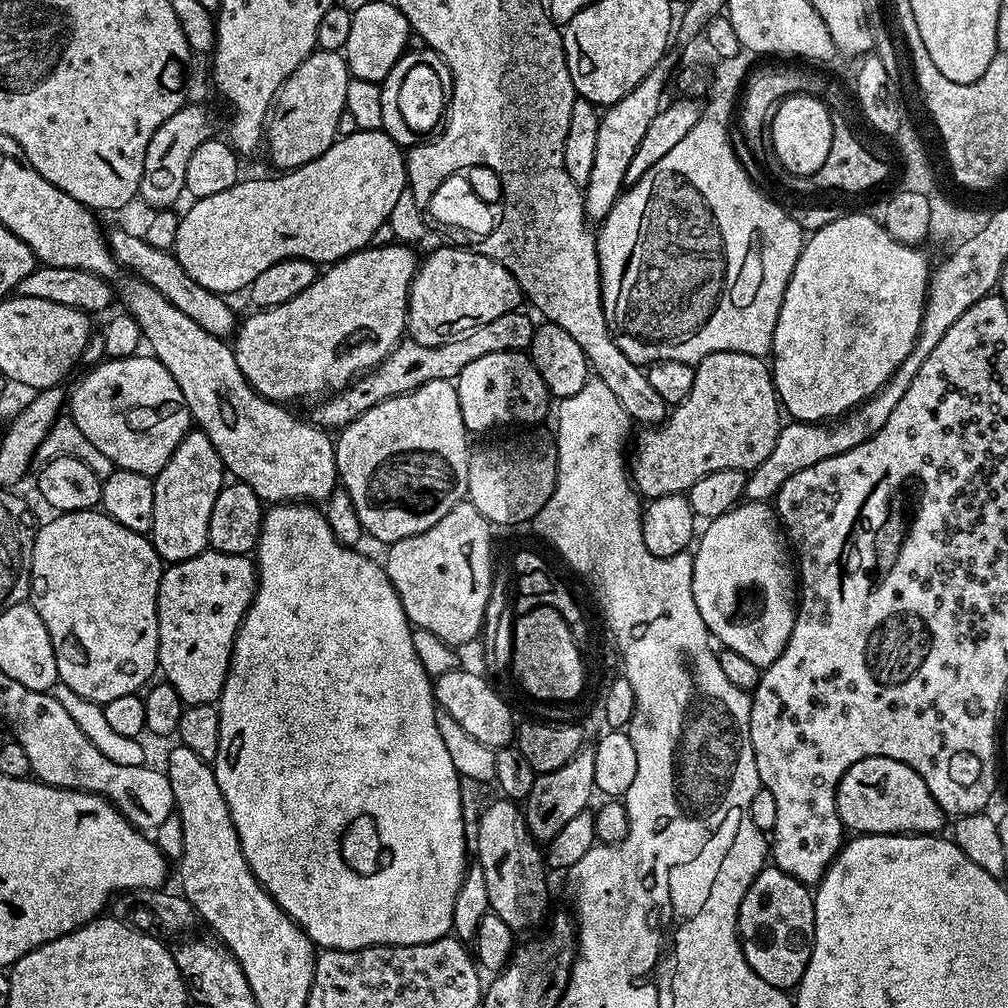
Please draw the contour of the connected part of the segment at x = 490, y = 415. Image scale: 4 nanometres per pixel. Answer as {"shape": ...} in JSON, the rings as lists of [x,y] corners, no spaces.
{"shape":[[[527,351],[485,354],[470,362],[454,383],[462,422],[472,434],[504,428],[507,424],[536,424],[548,412],[548,387]]]}

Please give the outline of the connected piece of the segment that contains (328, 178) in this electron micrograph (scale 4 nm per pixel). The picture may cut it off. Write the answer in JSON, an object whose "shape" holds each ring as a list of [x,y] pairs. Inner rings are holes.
{"shape":[[[352,130],[349,136],[341,135],[337,138],[321,156],[314,158],[314,162],[306,162],[300,168],[285,171],[283,174],[276,174],[280,176],[274,177],[273,180],[247,180],[247,178],[244,178],[234,186],[230,186],[230,190],[222,190],[222,194],[210,194],[210,198],[202,198],[192,202],[192,205],[188,208],[188,213],[183,213],[180,216],[174,249],[176,261],[180,263],[182,270],[186,270],[186,274],[190,274],[190,278],[194,278],[194,282],[198,282],[198,286],[217,294],[229,294],[228,292],[240,292],[243,288],[245,291],[254,282],[254,278],[258,278],[258,274],[262,274],[262,270],[274,266],[274,262],[282,262],[290,258],[302,258],[312,261],[317,266],[331,266],[336,261],[349,256],[350,253],[369,247],[374,232],[378,226],[388,222],[390,210],[394,210],[398,198],[409,187],[405,149],[403,147],[400,149],[386,133],[387,131],[384,130],[378,132]]]}

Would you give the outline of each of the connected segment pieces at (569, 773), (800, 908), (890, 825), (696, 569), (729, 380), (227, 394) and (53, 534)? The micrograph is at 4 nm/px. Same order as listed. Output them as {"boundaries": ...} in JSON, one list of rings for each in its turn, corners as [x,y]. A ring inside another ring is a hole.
{"boundaries":[[[[585,746],[580,749],[566,766],[558,766],[558,770],[539,773],[534,782],[534,790],[530,790],[523,809],[524,818],[533,837],[540,842],[552,840],[566,822],[574,818],[574,814],[582,814],[589,807],[592,796],[596,792],[594,782],[594,751]]],[[[766,866],[754,878],[754,882],[746,890],[742,898],[740,912],[737,915],[740,947],[744,950],[744,962],[751,966],[770,986],[783,990],[795,989],[799,984],[806,966],[810,962],[810,954],[814,946],[814,906],[816,901],[809,885],[798,878],[786,874],[775,866]]],[[[867,756],[862,762],[854,762],[836,787],[836,809],[838,818],[845,829],[852,834],[866,836],[898,836],[901,834],[936,834],[946,820],[946,814],[938,806],[934,794],[930,794],[930,786],[906,762],[898,762],[885,756]]],[[[741,502],[726,514],[707,521],[706,527],[705,532],[703,529],[699,533],[692,557],[692,593],[698,614],[702,614],[709,633],[717,641],[720,639],[725,649],[736,651],[761,670],[769,668],[782,654],[794,630],[798,607],[798,572],[780,517],[771,503]]],[[[719,352],[718,354],[710,354],[706,358],[702,358],[700,363],[695,365],[696,373],[694,374],[694,386],[690,386],[690,394],[686,394],[686,398],[681,404],[675,405],[669,411],[668,417],[658,425],[645,427],[640,430],[636,436],[636,449],[630,452],[630,479],[633,488],[641,497],[648,500],[657,500],[659,496],[666,494],[684,494],[690,486],[694,486],[694,482],[698,482],[698,478],[706,478],[706,474],[714,474],[714,470],[738,470],[739,472],[750,473],[754,468],[770,457],[770,452],[774,449],[775,440],[779,436],[782,427],[782,405],[776,394],[776,386],[772,383],[772,374],[769,365],[765,363],[759,356],[751,356],[750,354],[742,354],[741,352]]],[[[131,274],[125,275],[125,280],[121,282],[120,288],[118,284],[118,300],[125,304],[123,306],[126,312],[136,320],[140,327],[140,335],[149,344],[151,355],[155,356],[158,362],[162,362],[162,366],[166,366],[166,370],[170,370],[170,374],[174,378],[174,382],[178,382],[178,390],[182,390],[182,398],[188,407],[189,417],[194,421],[195,427],[206,434],[206,438],[210,438],[210,442],[214,442],[214,446],[218,450],[218,454],[222,458],[225,469],[229,473],[232,472],[237,481],[241,484],[248,484],[250,490],[254,490],[254,494],[260,496],[264,502],[324,502],[327,501],[328,495],[338,486],[338,477],[336,475],[336,446],[333,437],[329,435],[325,429],[317,426],[315,423],[307,424],[304,420],[299,420],[292,412],[287,412],[287,407],[281,406],[277,401],[267,400],[265,396],[260,396],[246,382],[246,378],[242,374],[242,370],[238,370],[238,362],[236,361],[235,351],[231,347],[228,348],[223,339],[214,334],[210,334],[206,330],[202,330],[202,326],[198,326],[198,322],[194,322],[194,318],[186,318],[186,314],[182,314],[182,310],[178,310],[178,306],[174,306],[169,302],[163,294],[158,290],[154,290],[154,286],[150,286],[145,280]]],[[[87,508],[81,512],[62,512],[53,517],[44,525],[41,523],[36,530],[30,603],[50,634],[59,683],[74,690],[74,694],[101,706],[131,692],[139,693],[153,679],[152,671],[157,671],[160,659],[160,556],[145,533],[126,530],[126,526],[114,522],[114,518],[102,510]]]]}

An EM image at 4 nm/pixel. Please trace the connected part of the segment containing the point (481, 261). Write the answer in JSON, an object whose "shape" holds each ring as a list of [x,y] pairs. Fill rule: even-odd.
{"shape":[[[436,248],[419,261],[408,295],[406,332],[414,342],[438,346],[521,307],[522,293],[510,270],[468,248]]]}

